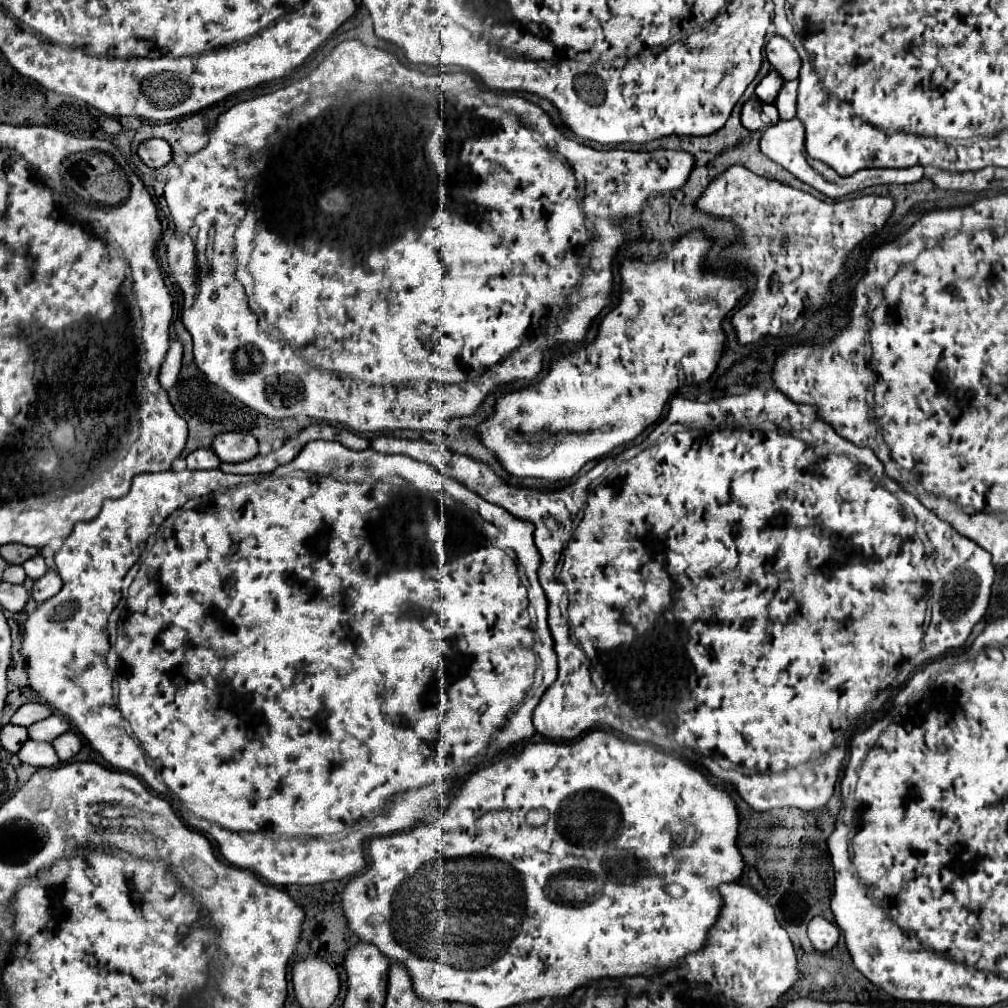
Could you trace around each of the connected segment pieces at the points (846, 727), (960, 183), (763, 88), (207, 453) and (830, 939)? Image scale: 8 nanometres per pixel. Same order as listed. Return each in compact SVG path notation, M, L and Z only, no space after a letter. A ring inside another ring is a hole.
M749 386L747 394L721 396L713 402L699 402L681 395L676 396L669 402L666 417L657 423L649 438L643 444L631 448L631 450L635 450L633 458L625 460L625 454L631 452L631 450L625 450L623 454L613 458L613 466L609 466L609 470L605 470L603 478L597 478L597 470L593 470L593 474L581 476L575 482L571 482L559 490L551 490L551 492L541 492L537 488L525 488L525 486L511 486L501 476L497 476L489 464L473 460L471 456L465 456L465 454L451 452L445 446L437 446L437 444L425 442L425 440L403 440L403 438L379 436L371 442L371 448L377 452L383 452L383 454L405 454L405 456L415 458L419 462L429 462L441 474L467 484L467 488L477 492L481 498L497 504L497 506L503 506L505 510L509 510L517 518L533 522L533 526L535 526L534 542L539 554L541 554L538 576L540 584L547 594L547 600L549 600L549 630L553 634L555 652L559 658L559 678L555 680L555 684L551 684L547 688L547 692L543 694L543 698L533 714L535 730L545 736L543 742L547 742L546 738L551 738L548 742L567 744L567 742L581 740L583 736L587 736L593 730L603 730L603 732L609 732L621 740L649 744L649 746L665 752L664 748L671 745L671 740L673 740L677 746L683 746L683 752L691 762L707 768L721 782L731 784L737 790L737 794L757 812L765 812L765 810L773 810L773 808L787 808L787 806L801 808L801 810L821 808L833 796L833 786L839 778L839 768L841 768L843 758L847 754L845 744L839 744L839 742L847 742L849 730L853 730L857 720L867 714L869 704L875 700L877 692L897 684L898 679L901 679L901 683L903 683L901 670L908 670L909 673L906 677L908 679L912 674L911 672L921 667L922 664L929 662L929 660L941 658L947 650L961 648L965 644L967 636L971 634L973 626L985 616L987 606L989 606L989 596L991 596L991 584L995 580L995 568L991 564L991 554L987 550L983 550L981 546L977 546L967 536L961 536L949 522L941 520L933 510L925 508L915 496L905 492L899 482L889 478L883 470L883 462L873 454L873 450L859 448L855 444L851 444L849 440L841 438L839 434L835 434L831 424L827 424L817 414L815 406L795 404L785 394L775 390L773 386L769 386L769 388ZM759 422L775 424L775 428L759 430ZM581 508L585 508L583 518L579 520L577 528L573 530L573 518L581 512ZM932 546L935 550L935 563L932 563L934 558L929 558L928 554L932 550ZM561 554L565 556L565 560L563 560L559 578L563 580L565 586L555 578L555 569L561 560ZM935 566L941 574L941 580L937 584L935 584ZM565 588L567 588L567 598L569 598L569 606L567 606L569 624L575 628L581 628L585 634L589 634L589 638L593 642L591 674L589 674L589 668L585 664L585 654L577 646L577 640L565 622L567 618L561 612L561 598L565 594ZM925 630L927 630L927 642L923 642ZM607 698L615 700L615 706L617 706L615 710L619 710L623 716L619 712L616 714L606 706L605 699ZM627 708L631 712L637 712L635 718L625 718ZM723 762L729 764L729 770L723 770Z
M943 170L935 172L931 176L931 180L941 188L941 190L953 190L953 192L959 192L959 190L969 190L971 188L971 180L973 180L975 174L971 172L963 172L963 174L943 174Z
M769 72L769 74L759 82L755 94L759 96L761 102L773 104L775 98L777 98L777 94L779 94L779 90L781 90L781 86L783 86L783 78L779 78L779 74L775 74L775 72Z
M201 448L187 456L189 470L213 470L213 468L219 468L219 464L221 464L221 460L217 458L217 454L211 448Z
M815 916L809 922L809 940L815 950L827 952L827 950L835 948L837 940L839 940L839 928L833 922L825 920L823 916Z

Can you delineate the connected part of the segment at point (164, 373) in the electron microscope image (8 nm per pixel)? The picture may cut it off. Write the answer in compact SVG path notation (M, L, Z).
M171 340L171 348L169 348L167 358L165 358L161 372L159 372L159 382L165 390L169 390L177 382L177 376L179 376L179 370L181 370L181 358L183 358L181 342Z

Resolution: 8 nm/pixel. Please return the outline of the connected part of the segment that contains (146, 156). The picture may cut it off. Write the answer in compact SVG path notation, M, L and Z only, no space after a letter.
M151 138L141 142L137 154L149 168L161 168L171 160L171 146L161 138Z

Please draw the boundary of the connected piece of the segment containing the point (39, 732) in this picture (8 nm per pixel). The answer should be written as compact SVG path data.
M51 714L49 718L41 720L41 722L35 722L31 728L27 728L29 732L29 738L31 740L39 740L39 742L53 742L53 738L65 734L69 730L69 722L59 716L59 714Z

